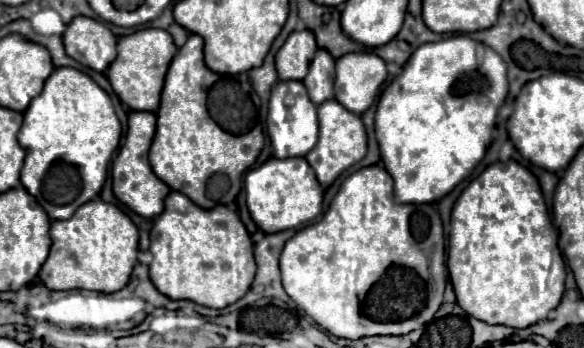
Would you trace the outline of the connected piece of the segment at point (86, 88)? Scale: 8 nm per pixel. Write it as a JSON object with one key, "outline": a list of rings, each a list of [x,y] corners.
{"outline":[[[54,68],[54,72],[50,74],[50,78],[48,78],[46,84],[44,84],[44,90],[42,90],[42,92],[30,102],[30,106],[26,108],[26,112],[24,112],[24,124],[22,124],[22,128],[20,128],[20,132],[18,132],[18,142],[20,142],[20,146],[22,146],[24,150],[28,150],[26,162],[24,162],[24,168],[22,168],[22,174],[20,174],[20,180],[22,180],[24,188],[26,188],[28,192],[32,192],[32,196],[36,196],[38,204],[48,212],[48,216],[50,216],[52,220],[64,220],[64,218],[72,216],[72,212],[76,212],[76,208],[80,208],[80,204],[86,204],[88,200],[94,200],[94,198],[100,194],[100,190],[102,190],[102,186],[104,186],[104,180],[106,180],[108,162],[112,160],[112,156],[114,156],[114,152],[116,152],[116,148],[118,148],[118,144],[120,144],[120,134],[122,134],[122,126],[120,126],[120,120],[118,120],[118,116],[116,116],[116,112],[114,112],[114,106],[112,106],[110,96],[108,96],[88,74],[84,74],[84,72],[76,70],[76,68]]]}

